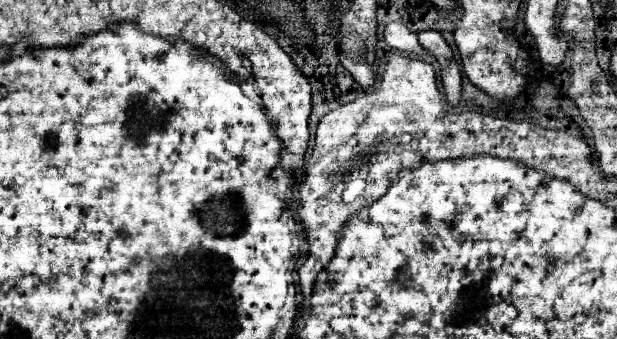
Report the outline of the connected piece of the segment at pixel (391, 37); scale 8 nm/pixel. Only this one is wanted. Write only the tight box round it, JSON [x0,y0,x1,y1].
[384,22,424,54]

